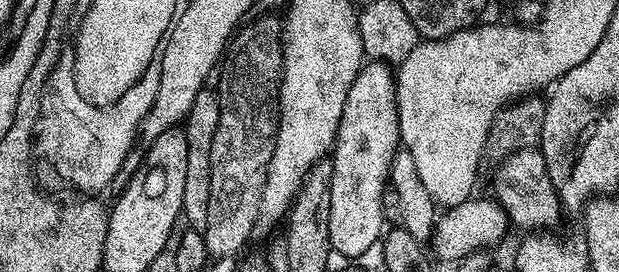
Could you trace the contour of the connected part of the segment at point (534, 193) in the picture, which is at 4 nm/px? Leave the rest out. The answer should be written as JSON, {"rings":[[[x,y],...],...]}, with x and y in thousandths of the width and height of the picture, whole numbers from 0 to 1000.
{"rings":[[[876,548],[843,551],[805,599],[796,728],[819,776],[827,835],[840,831],[845,853],[877,853],[903,816],[903,702],[884,629]]]}

